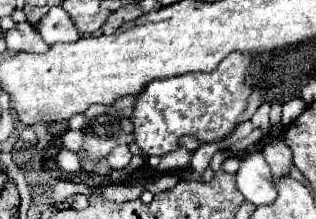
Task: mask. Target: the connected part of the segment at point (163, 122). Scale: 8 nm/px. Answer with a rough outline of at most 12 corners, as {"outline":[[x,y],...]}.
{"outline":[[250,55],[158,79],[130,121],[146,157],[184,135],[214,143],[240,123]]}

